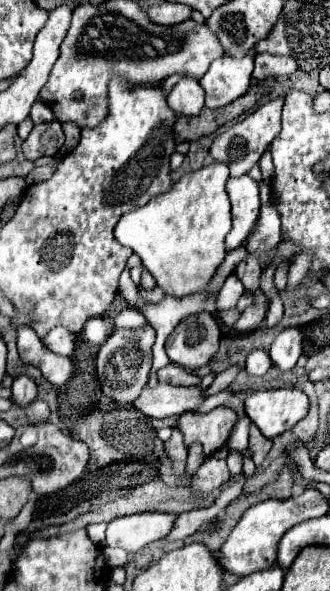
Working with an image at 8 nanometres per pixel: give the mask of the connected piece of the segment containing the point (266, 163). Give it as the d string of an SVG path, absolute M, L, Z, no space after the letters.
M269 150L261 156L261 160L259 160L259 168L261 168L261 174L263 174L263 182L269 186L269 184L271 184L271 178L273 178L273 162Z

